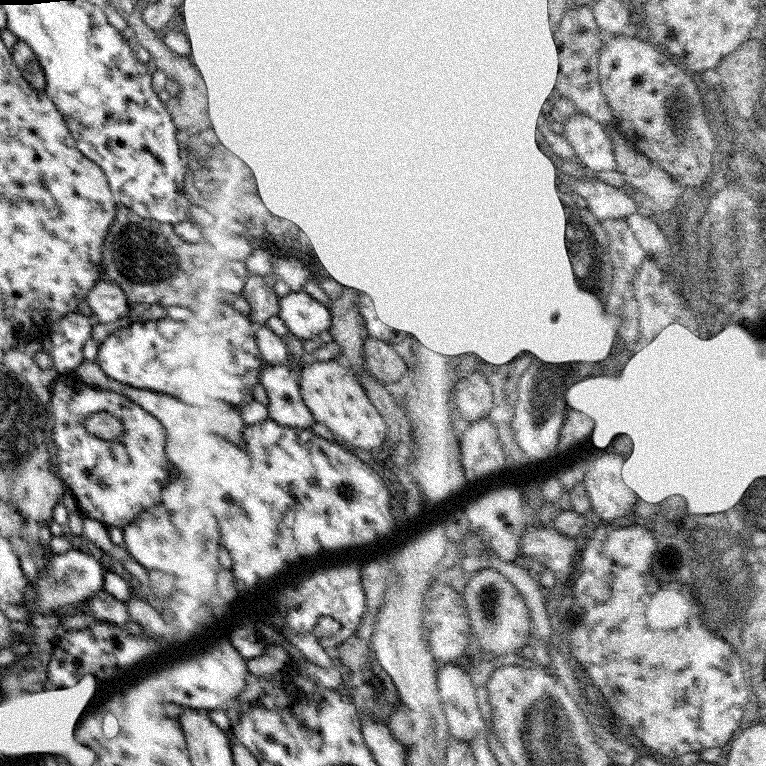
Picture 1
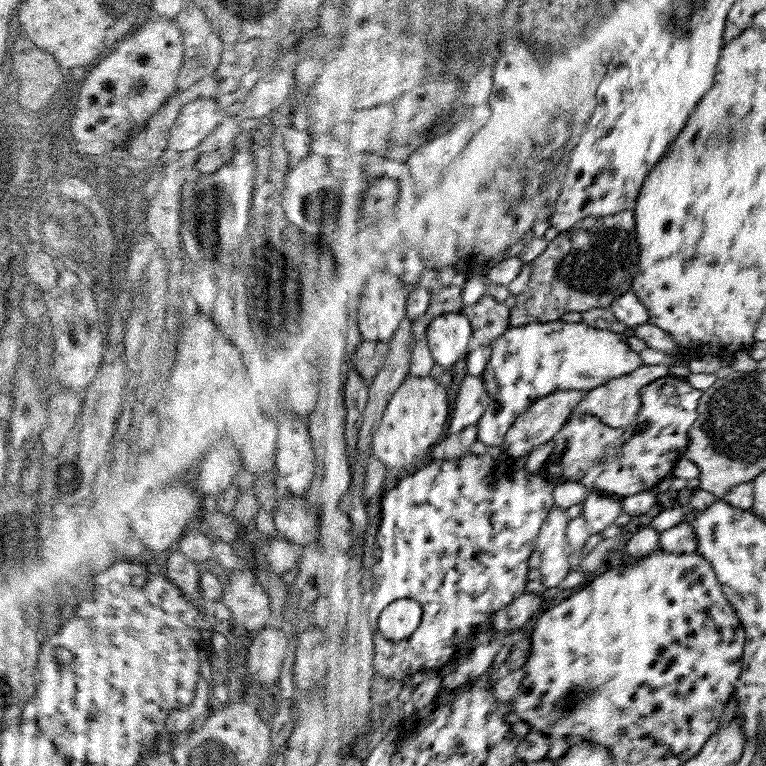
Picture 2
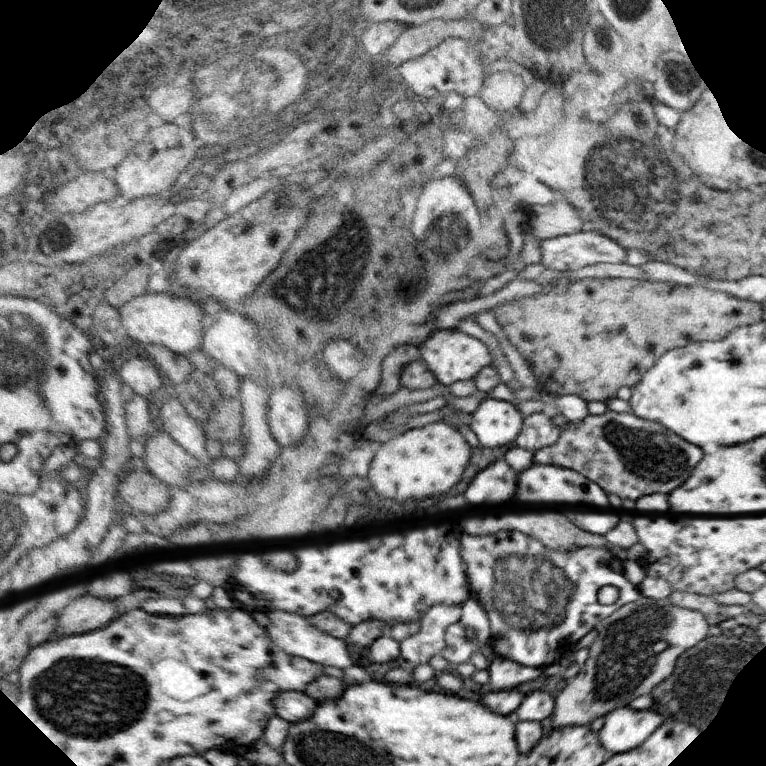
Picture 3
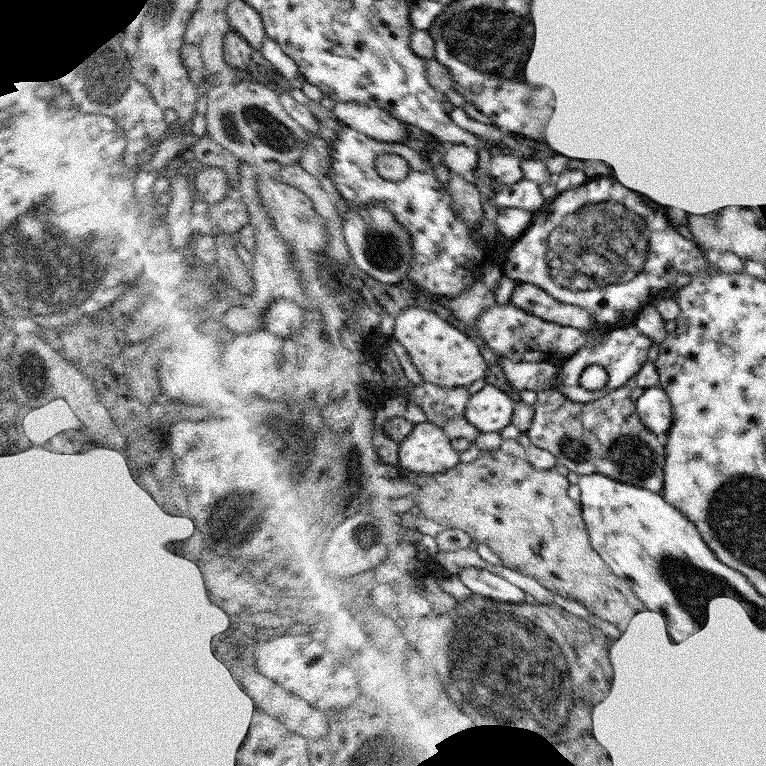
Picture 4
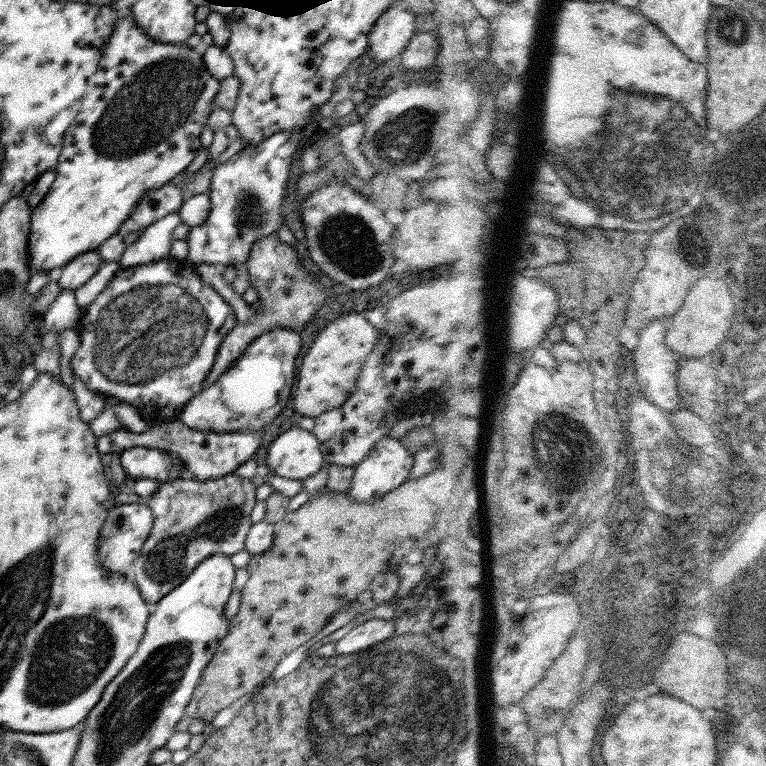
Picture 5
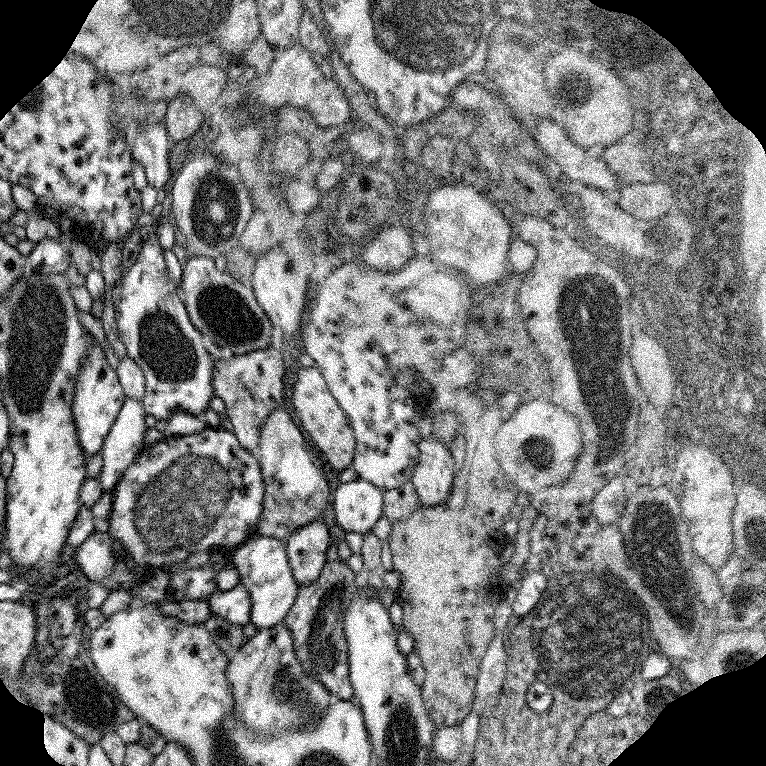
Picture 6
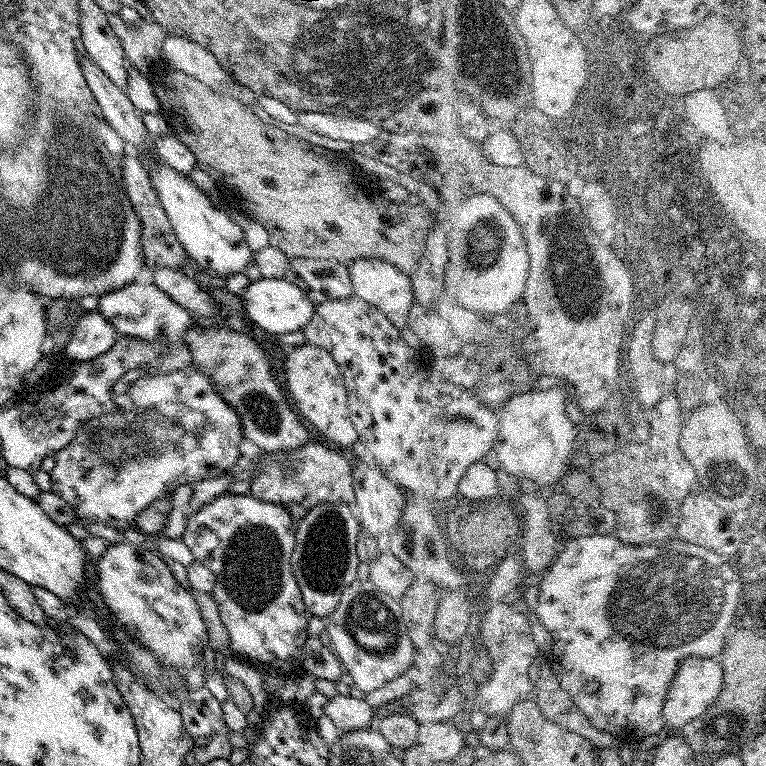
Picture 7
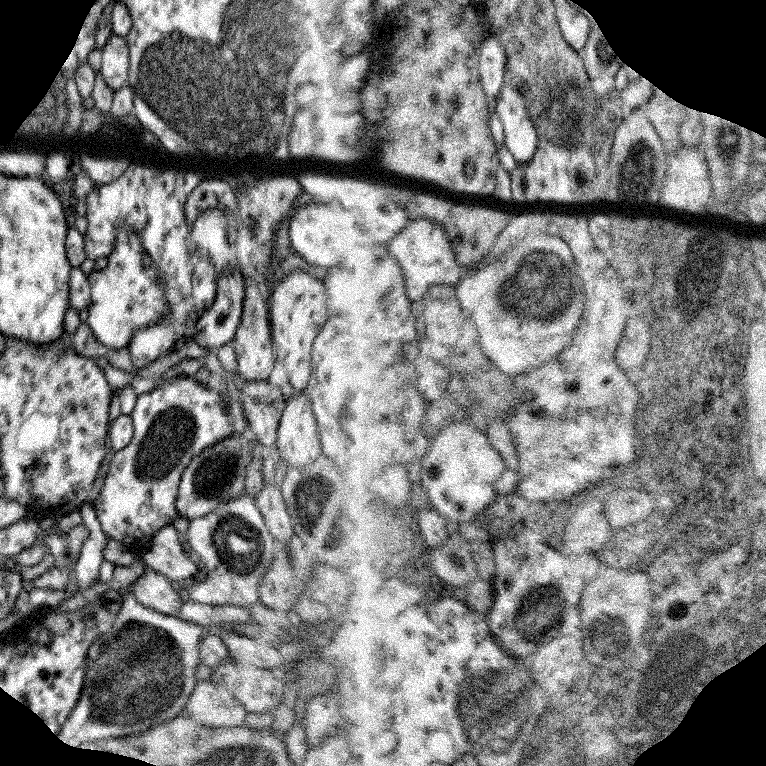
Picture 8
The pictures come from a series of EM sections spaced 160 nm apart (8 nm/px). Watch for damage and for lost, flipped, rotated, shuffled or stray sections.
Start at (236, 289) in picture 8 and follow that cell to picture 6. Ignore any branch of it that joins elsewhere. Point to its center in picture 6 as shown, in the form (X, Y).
(181, 496)

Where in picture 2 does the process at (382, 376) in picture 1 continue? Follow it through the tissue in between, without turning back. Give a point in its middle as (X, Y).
(369, 358)

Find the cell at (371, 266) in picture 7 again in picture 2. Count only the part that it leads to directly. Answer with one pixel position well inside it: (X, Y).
(385, 302)

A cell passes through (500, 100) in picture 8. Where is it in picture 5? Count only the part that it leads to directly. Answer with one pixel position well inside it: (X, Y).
(370, 633)

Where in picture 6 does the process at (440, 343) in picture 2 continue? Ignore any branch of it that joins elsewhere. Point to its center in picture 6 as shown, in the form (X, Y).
(358, 505)

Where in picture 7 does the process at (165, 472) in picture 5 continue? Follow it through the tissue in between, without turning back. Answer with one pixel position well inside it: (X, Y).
(91, 340)

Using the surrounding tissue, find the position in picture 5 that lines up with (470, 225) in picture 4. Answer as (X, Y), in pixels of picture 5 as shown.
(257, 251)

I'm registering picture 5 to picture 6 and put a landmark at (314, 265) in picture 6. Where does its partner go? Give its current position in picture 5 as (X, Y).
(470, 258)

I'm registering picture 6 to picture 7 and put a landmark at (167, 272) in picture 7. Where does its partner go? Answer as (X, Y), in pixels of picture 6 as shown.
(310, 603)

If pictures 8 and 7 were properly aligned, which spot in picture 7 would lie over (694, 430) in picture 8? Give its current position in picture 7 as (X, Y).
(666, 227)

